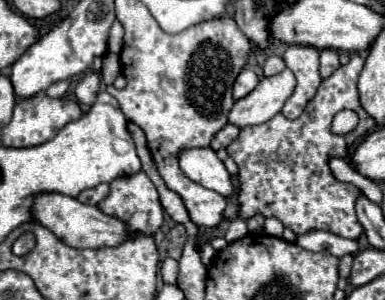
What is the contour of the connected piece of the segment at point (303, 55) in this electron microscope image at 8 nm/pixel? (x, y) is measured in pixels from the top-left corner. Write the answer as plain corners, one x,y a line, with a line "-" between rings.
289,46
285,50
285,66
295,74
297,88
293,96
283,106
283,116
289,120
295,120
303,114
305,106
313,96
317,94
317,88
321,84
319,76
319,50
311,46

